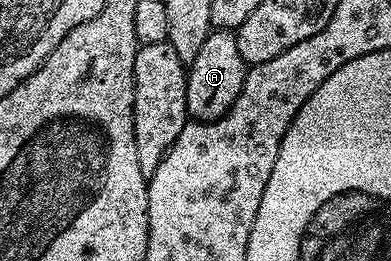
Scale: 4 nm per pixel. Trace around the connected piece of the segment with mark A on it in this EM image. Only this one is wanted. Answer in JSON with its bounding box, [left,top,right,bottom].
[186,29,248,123]

